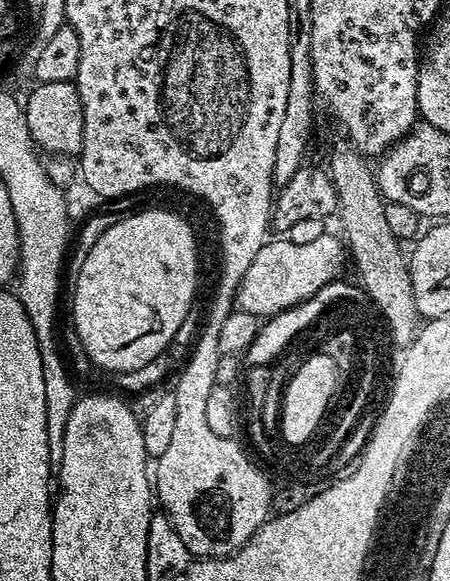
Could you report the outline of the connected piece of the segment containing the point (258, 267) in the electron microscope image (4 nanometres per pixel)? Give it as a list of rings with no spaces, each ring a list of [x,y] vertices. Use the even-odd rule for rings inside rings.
[[[325,233],[306,245],[294,245],[286,237],[274,239],[258,249],[258,257],[250,261],[250,269],[246,269],[246,277],[242,277],[240,288],[236,290],[239,310],[257,317],[278,315],[305,303],[311,295],[317,295],[320,288],[333,282],[344,267],[344,259],[346,263],[345,244],[332,233]]]

